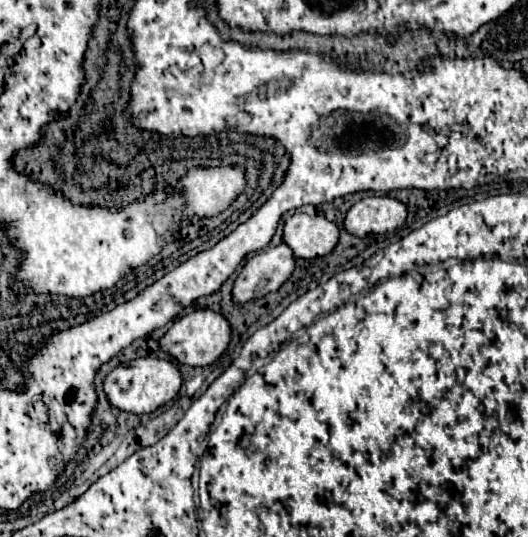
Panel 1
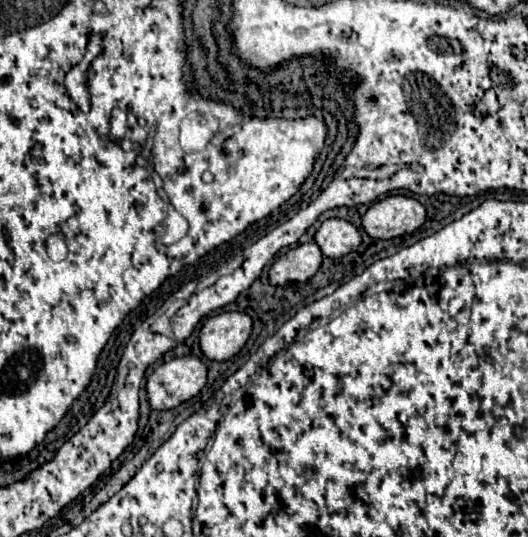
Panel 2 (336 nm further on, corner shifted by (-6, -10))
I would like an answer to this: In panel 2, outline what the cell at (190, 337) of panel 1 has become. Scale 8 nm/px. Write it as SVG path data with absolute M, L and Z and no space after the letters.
M221 312L207 318L201 328L199 344L207 358L229 360L235 356L251 334L251 316L245 312Z

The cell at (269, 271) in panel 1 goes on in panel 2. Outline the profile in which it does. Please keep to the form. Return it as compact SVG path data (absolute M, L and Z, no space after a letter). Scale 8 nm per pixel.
M315 242L299 244L273 262L269 270L269 280L275 286L307 282L321 268L321 260L323 252Z

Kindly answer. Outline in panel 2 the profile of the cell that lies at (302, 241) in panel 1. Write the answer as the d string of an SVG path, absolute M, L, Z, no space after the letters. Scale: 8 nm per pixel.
M329 218L317 230L315 242L319 244L323 256L341 258L341 256L347 256L349 252L359 248L361 232L347 220Z

